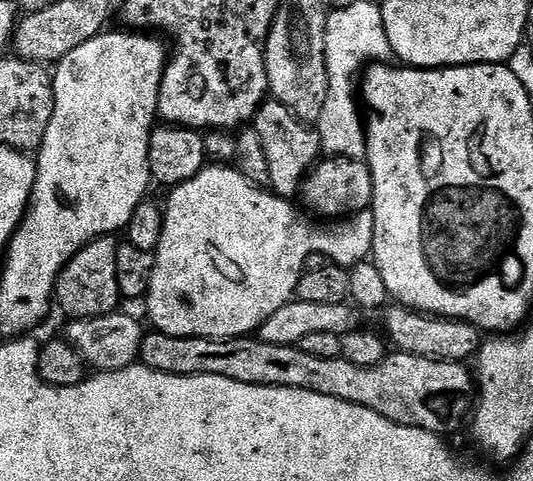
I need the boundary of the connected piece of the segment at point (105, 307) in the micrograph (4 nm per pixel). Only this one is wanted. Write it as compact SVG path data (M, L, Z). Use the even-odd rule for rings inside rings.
M103 235L82 247L63 267L55 281L54 302L71 315L72 320L92 319L102 315L113 315L120 310L121 296L117 285L117 249L120 240L115 235Z

